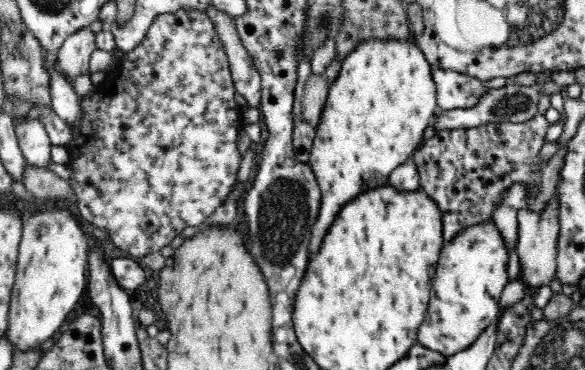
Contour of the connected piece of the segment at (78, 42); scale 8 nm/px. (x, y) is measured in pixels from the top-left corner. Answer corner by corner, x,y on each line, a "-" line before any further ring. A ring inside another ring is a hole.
90,26
80,28
64,42
58,52
56,68
68,81
73,81
77,76
88,74
90,56
97,49
96,33

